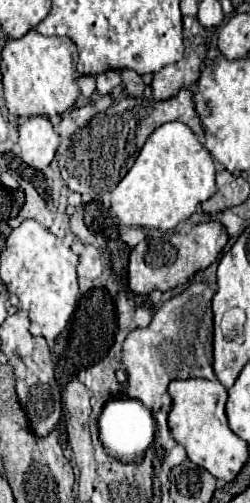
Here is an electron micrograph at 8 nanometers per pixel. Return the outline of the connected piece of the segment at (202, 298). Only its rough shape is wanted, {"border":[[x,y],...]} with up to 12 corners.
{"border":[[201,281],[123,343],[127,395],[171,405],[173,379],[213,379],[203,346],[215,291]]}

